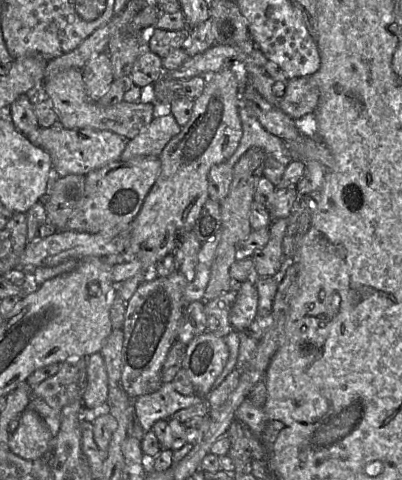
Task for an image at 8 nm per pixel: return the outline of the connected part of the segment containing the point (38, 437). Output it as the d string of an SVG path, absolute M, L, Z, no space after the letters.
M26 409L18 428L9 437L9 447L22 459L36 460L47 454L52 438L42 417L32 409Z

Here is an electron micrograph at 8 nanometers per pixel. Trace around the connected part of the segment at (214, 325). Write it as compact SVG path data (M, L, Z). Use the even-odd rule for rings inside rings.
M235 287L219 297L205 302L207 331L225 337L233 330L230 323L230 311L236 299Z

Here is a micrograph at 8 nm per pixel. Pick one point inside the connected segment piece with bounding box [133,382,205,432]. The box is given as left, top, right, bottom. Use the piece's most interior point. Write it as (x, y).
(161, 405)

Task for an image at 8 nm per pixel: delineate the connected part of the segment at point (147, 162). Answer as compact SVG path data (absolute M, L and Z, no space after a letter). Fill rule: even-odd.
M135 157L113 161L86 175L84 196L78 202L67 230L117 235L131 226L160 172L159 157Z

